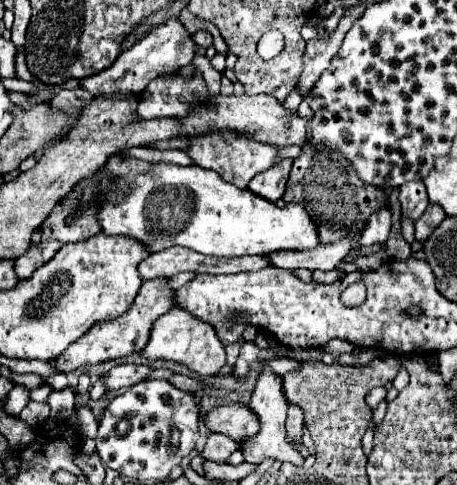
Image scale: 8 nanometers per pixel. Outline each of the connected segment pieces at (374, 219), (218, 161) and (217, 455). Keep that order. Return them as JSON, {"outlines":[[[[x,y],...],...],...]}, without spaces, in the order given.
{"outlines":[[[[383,206],[381,210],[375,210],[373,216],[369,218],[361,244],[369,246],[375,242],[385,242],[389,238],[389,232],[391,232],[391,210],[387,206]]],[[[225,130],[225,132],[213,132],[213,134],[207,134],[207,136],[191,138],[189,154],[191,154],[191,158],[195,160],[197,166],[209,168],[209,170],[215,170],[215,172],[223,174],[223,180],[229,182],[229,184],[235,184],[237,188],[247,188],[247,184],[251,182],[253,176],[257,176],[259,172],[271,168],[275,164],[275,160],[297,158],[297,154],[301,154],[301,148],[299,146],[271,148],[271,146],[265,146],[261,142],[249,140],[247,136]]],[[[211,434],[205,448],[203,448],[203,456],[207,456],[209,460],[215,460],[219,464],[227,462],[227,458],[239,450],[239,444],[233,442],[231,438],[225,438],[223,434]]]]}

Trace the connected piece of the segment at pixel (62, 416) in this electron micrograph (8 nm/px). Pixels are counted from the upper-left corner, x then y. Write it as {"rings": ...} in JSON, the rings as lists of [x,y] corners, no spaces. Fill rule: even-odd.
{"rings":[[[71,386],[63,390],[55,390],[47,398],[47,404],[51,406],[51,418],[57,422],[65,422],[75,412],[75,390]]]}

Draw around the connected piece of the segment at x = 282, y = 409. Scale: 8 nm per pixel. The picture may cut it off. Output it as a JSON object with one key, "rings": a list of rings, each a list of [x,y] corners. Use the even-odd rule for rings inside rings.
{"rings":[[[261,360],[263,368],[259,372],[259,378],[255,382],[255,390],[253,390],[253,396],[251,396],[251,402],[249,402],[249,408],[259,416],[261,420],[261,430],[249,438],[249,442],[245,444],[243,448],[243,454],[245,454],[245,462],[251,462],[251,464],[261,464],[265,458],[275,458],[279,462],[291,462],[295,466],[301,466],[303,464],[303,458],[299,452],[295,452],[291,448],[291,444],[287,442],[285,438],[285,418],[287,418],[287,408],[289,408],[289,400],[285,398],[283,394],[283,378],[279,374],[275,374],[269,366],[267,366],[267,360]]]}

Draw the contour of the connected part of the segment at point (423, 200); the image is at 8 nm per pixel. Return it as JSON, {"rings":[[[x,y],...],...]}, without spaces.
{"rings":[[[421,180],[403,184],[399,188],[399,202],[401,202],[403,216],[409,216],[411,220],[417,220],[425,212],[427,204],[429,204],[425,184]]]}

